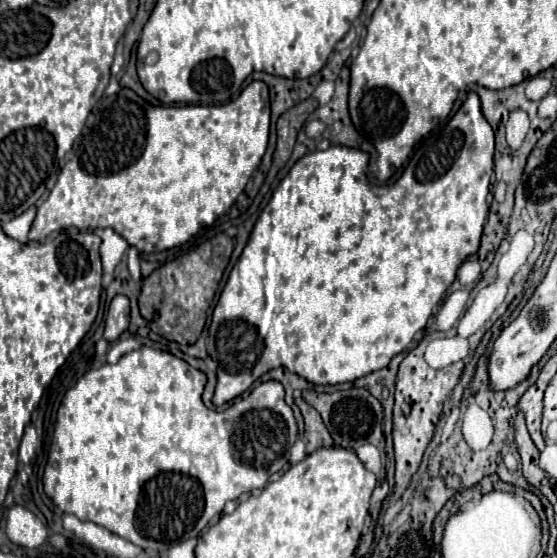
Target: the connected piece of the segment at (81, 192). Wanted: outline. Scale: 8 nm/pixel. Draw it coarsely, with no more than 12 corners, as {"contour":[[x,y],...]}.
{"contour":[[266,83],[224,105],[102,97],[32,241],[178,247],[244,191]]}

